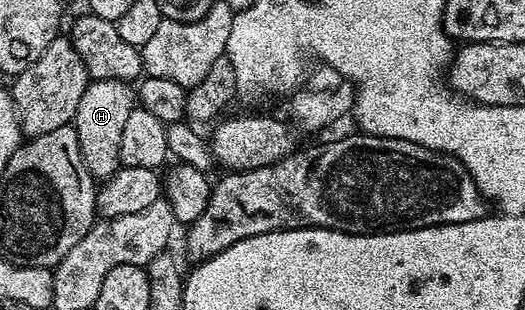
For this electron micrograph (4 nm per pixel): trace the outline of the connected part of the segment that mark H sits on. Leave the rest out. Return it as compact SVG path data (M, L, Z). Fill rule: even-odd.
M101 79L91 81L85 87L85 95L81 95L81 103L77 103L73 124L79 136L83 162L92 177L106 179L120 169L121 134L125 131L125 123L129 115L136 107L136 90L126 81Z

